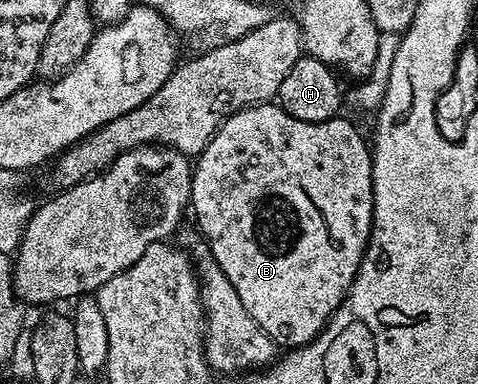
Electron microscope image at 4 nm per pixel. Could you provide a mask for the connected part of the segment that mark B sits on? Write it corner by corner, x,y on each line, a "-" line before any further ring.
278,102
259,103
255,107
246,107
237,113
233,113
226,121
219,126
217,133
209,141
209,145
205,145
205,149
194,160
193,170
191,172
191,202
190,210
195,210
195,219
199,222
198,230
201,232
202,238
207,240
207,248
211,250
211,255
217,261
217,265
221,265
221,269
225,273
225,277
229,277
229,281
233,284
233,289
237,289
237,297
241,297
241,305
245,305
245,309
249,309
249,317
253,317
253,321
257,321
257,325
261,325
261,329
265,329
265,333
269,333
269,337
275,340
276,344
283,349
294,349
303,347
306,343
312,343
327,326
331,315
343,303
344,297
347,296
347,290
353,285
357,269
363,260
363,254
367,248
367,242
371,236
371,222
373,221
373,169
371,168
371,147
363,140
363,135
344,117
336,117
325,121
324,123
314,123
313,121
297,121
297,117
293,117
279,106

